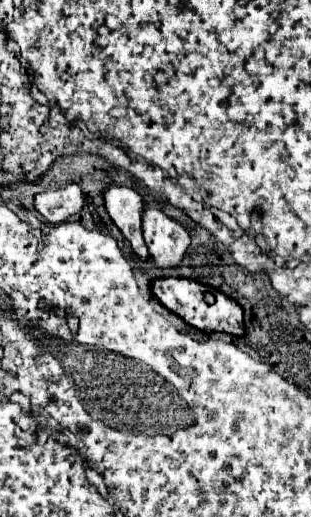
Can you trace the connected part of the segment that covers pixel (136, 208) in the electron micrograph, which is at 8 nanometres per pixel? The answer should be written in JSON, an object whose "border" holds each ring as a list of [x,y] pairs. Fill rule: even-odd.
{"border":[[[109,184],[103,190],[103,198],[105,198],[105,208],[107,208],[111,220],[115,222],[115,226],[131,242],[133,252],[139,258],[145,260],[149,256],[149,252],[147,252],[145,240],[143,240],[143,232],[141,232],[143,198],[139,196],[139,192],[129,188],[129,186]]]}

